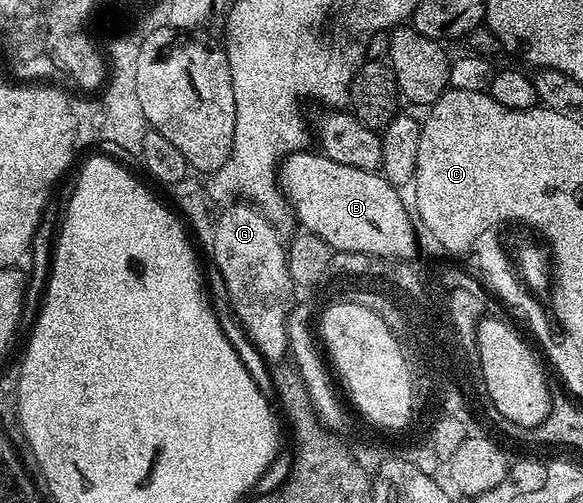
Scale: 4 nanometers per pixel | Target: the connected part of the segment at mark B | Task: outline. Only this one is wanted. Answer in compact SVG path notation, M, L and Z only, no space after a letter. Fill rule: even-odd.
M301 151L284 158L278 170L278 184L284 190L289 210L304 224L301 226L322 238L333 251L340 252L341 249L348 253L344 255L385 259L415 258L417 226L413 214L410 209L408 214L400 198L401 190L391 185L379 172L334 163L334 159L325 157L319 151ZM304 169L308 171L304 185L296 185L296 177Z

